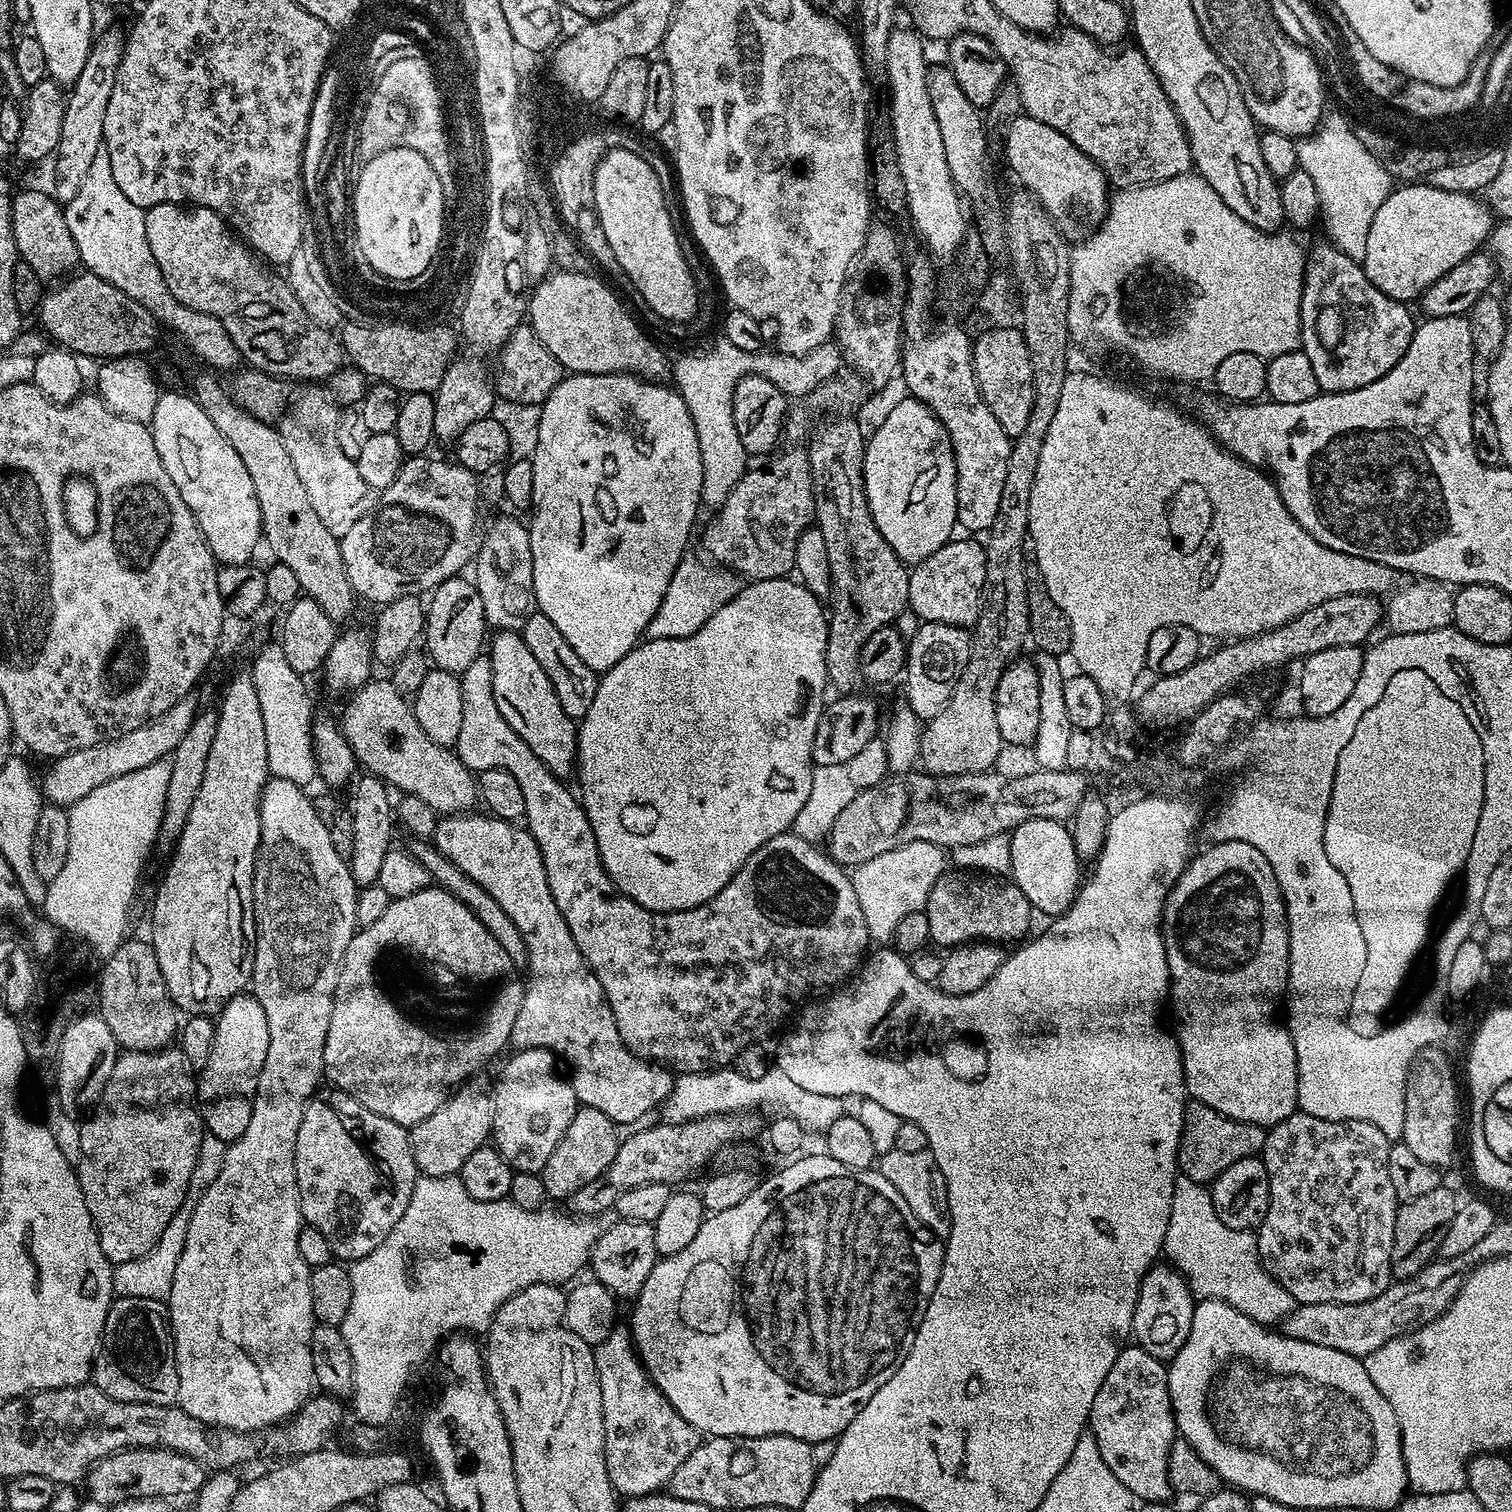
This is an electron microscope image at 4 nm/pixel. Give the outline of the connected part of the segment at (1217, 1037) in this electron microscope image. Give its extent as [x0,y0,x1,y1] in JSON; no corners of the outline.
[1162,840,1298,1126]

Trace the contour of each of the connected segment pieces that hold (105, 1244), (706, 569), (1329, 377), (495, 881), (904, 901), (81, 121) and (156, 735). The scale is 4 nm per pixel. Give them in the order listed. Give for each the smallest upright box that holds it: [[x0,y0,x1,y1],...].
[[76,1046,206,1266],[647,554,742,640],[1300,242,1414,393],[434,814,673,1125],[851,842,946,941],[54,26,126,205],[42,694,202,806]]

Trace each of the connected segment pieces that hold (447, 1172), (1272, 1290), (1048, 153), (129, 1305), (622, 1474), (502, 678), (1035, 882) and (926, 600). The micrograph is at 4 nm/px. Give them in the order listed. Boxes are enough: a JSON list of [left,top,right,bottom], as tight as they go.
[[411,1082,494,1178],[1163,1175,1290,1326],[1004,116,1110,241],[92,1296,180,1405],[592,1326,710,1502],[486,631,577,778],[1010,818,1082,918],[908,538,986,629]]

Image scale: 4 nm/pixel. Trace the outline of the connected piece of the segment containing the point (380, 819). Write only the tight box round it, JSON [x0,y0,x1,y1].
[346,774,394,888]

